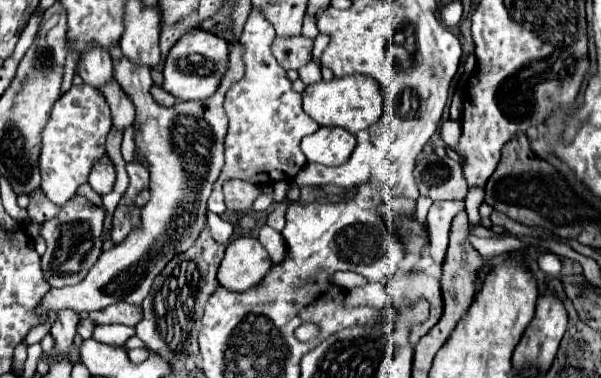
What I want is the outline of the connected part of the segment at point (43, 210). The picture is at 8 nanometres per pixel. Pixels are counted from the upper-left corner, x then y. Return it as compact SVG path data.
M34 189L34 193L30 193L30 205L28 205L28 217L34 223L44 223L48 219L52 219L54 215L58 215L60 207L54 207L54 203L50 203L50 199L46 199L42 195L42 189Z

